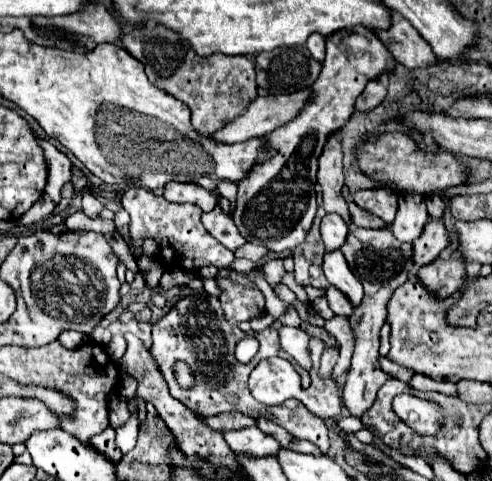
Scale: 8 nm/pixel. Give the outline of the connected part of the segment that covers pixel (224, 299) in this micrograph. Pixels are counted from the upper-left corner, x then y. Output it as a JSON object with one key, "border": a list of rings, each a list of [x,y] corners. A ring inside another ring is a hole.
{"border":[[[216,280],[216,284],[222,290],[220,302],[230,324],[250,322],[252,318],[264,314],[264,294],[258,288],[244,288],[230,280]]]}

